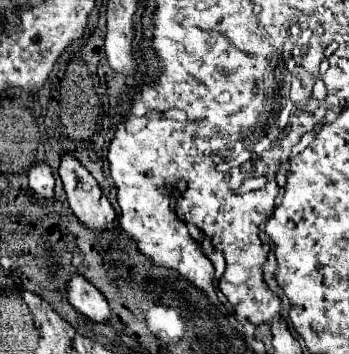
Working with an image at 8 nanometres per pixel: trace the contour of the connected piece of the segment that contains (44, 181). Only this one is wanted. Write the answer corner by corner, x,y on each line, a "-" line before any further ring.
37,163
29,171
29,189
35,191
39,197
51,197
55,187
53,171
47,163

